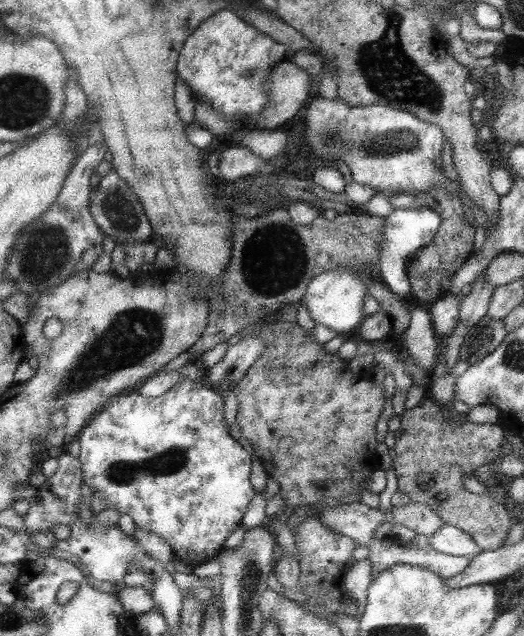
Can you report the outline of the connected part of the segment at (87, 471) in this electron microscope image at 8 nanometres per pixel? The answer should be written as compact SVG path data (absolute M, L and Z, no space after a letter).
M179 379L170 389L161 391L158 397L142 397L136 389L122 392L96 412L90 421L76 435L79 445L78 462L81 468L81 481L90 491L97 491L104 499L105 507L113 507L119 515L128 515L134 522L135 529L158 536L168 542L175 558L190 567L212 560L222 548L224 540L238 525L244 508L255 494L249 482L251 460L248 453L228 434L223 420L224 394L205 384L204 381Z

